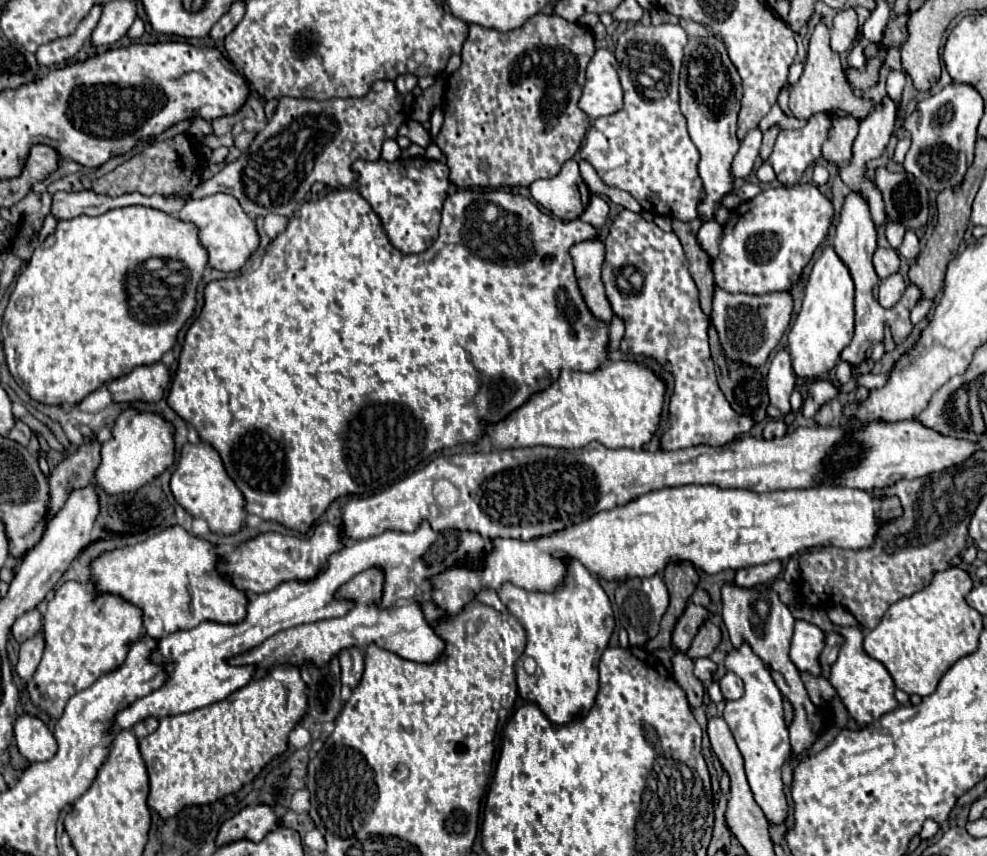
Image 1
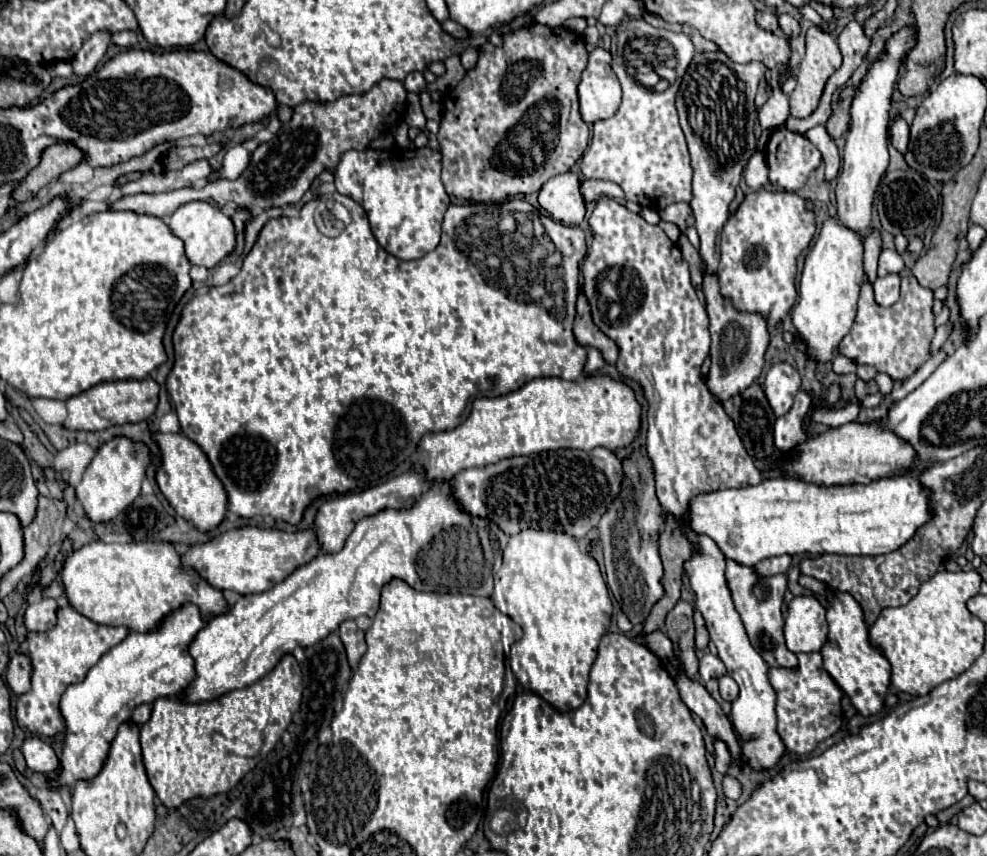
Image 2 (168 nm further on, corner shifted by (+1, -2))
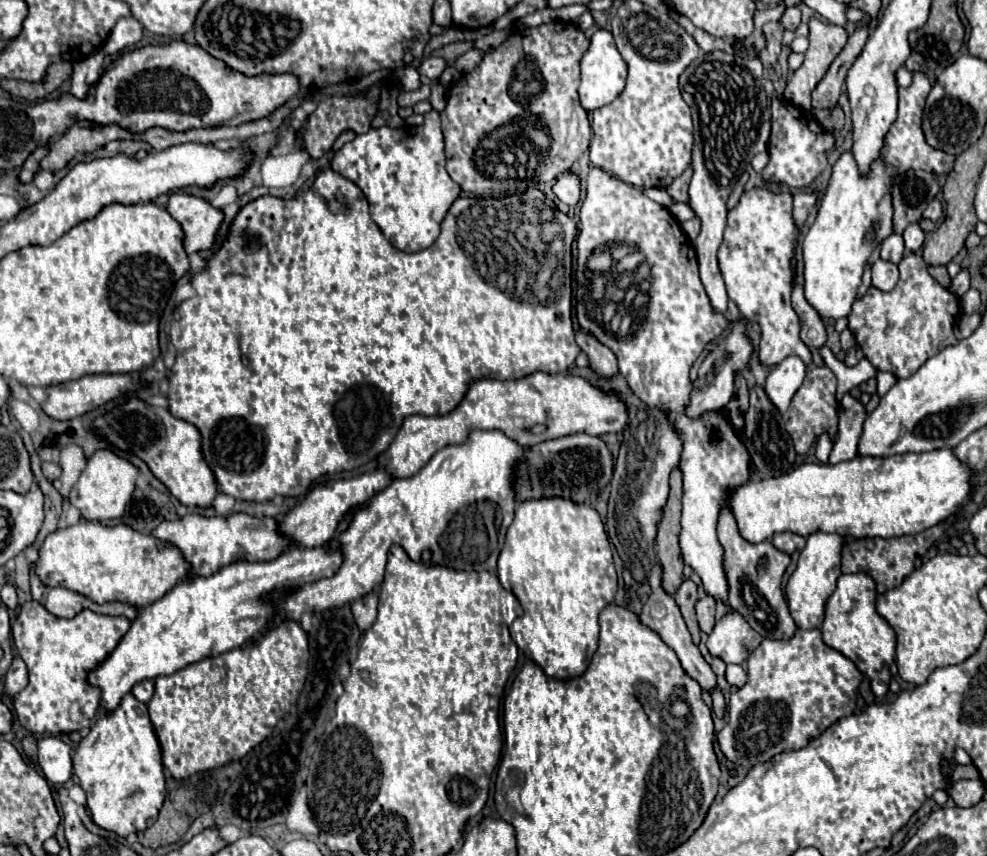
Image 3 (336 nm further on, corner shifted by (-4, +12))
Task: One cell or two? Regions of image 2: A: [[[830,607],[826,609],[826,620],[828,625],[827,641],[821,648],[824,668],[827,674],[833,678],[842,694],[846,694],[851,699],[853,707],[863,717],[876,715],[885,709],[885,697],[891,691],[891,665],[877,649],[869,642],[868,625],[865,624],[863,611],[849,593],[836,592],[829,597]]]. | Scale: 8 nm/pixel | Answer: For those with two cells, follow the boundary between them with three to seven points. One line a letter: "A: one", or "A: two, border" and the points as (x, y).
A: one

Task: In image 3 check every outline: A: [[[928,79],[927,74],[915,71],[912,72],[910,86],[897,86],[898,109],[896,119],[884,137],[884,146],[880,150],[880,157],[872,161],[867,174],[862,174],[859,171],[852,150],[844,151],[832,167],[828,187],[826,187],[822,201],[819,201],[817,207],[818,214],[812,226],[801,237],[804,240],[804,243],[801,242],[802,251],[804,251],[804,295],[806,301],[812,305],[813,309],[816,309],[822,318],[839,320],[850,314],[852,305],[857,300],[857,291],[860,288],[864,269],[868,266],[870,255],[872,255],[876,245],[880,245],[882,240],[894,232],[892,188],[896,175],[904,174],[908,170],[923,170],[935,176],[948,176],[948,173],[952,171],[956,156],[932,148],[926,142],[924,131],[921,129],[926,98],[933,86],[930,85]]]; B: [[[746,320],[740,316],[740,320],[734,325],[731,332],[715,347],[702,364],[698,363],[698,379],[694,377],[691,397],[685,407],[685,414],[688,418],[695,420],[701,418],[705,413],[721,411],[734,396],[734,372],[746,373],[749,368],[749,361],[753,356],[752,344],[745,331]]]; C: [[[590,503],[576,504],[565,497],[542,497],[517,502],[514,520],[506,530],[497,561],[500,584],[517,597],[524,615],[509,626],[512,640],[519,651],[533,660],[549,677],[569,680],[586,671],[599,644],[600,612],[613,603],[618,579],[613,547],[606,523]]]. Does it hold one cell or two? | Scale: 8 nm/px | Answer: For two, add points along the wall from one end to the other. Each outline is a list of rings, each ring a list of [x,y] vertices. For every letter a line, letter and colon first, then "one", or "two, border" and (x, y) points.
A: one
B: one
C: one

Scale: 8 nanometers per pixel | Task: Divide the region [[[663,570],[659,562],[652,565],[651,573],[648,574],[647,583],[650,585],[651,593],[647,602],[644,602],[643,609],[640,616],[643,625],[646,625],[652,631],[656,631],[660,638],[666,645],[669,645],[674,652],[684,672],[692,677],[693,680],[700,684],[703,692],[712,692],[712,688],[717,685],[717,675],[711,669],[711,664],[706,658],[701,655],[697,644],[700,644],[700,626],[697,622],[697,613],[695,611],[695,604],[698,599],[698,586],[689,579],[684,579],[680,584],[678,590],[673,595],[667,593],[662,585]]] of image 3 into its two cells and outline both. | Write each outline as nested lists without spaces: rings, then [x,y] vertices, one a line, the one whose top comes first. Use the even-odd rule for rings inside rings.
[[[655,562],[652,565],[651,573],[648,574],[647,583],[650,585],[651,593],[647,602],[644,602],[643,609],[640,616],[643,625],[646,625],[652,631],[656,631],[660,638],[666,645],[669,645],[674,652],[684,672],[692,677],[693,680],[700,684],[703,692],[712,692],[712,688],[717,685],[717,675],[711,669],[711,664],[706,660],[706,658],[701,655],[698,650],[697,644],[692,642],[691,633],[688,632],[688,628],[684,618],[682,618],[682,613],[680,612],[680,607],[674,600],[674,596],[667,593],[662,585],[662,574],[663,570],[659,562]]]
[[[686,578],[683,580],[683,583],[680,584],[678,590],[673,593],[673,596],[678,607],[680,607],[680,612],[686,622],[688,632],[691,633],[692,642],[700,644],[701,630],[695,611],[695,604],[699,601],[698,586],[696,586],[696,583],[690,578]]]

